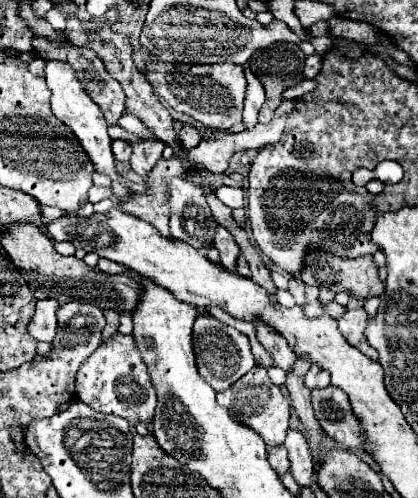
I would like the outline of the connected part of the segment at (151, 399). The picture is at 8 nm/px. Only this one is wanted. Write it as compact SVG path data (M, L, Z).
M117 332L81 364L77 372L77 398L93 410L121 416L131 425L135 426L139 419L148 424L157 404L157 396L151 386L147 366L143 364L131 336L121 336Z

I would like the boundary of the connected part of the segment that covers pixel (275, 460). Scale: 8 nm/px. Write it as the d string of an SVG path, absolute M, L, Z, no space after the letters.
M277 446L277 448L269 448L269 464L271 468L283 476L289 472L289 458L287 458L287 450L285 446Z

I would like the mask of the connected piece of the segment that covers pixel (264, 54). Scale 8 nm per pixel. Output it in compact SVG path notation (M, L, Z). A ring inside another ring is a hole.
M273 44L267 50L259 50L249 60L251 72L261 80L267 92L267 102L259 112L259 122L269 124L275 116L275 110L283 102L283 92L289 86L299 84L303 78L303 66L305 66L305 54L299 46L293 44Z

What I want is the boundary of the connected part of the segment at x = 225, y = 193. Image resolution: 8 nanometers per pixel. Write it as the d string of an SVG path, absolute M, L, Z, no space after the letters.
M221 186L215 190L217 198L227 204L231 210L237 210L237 208L245 208L245 194L241 188L231 188L231 186Z

